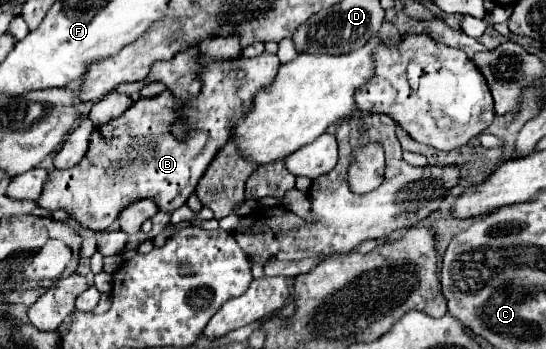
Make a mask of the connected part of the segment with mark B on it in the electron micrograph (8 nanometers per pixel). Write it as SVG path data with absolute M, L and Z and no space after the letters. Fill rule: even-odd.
M262 52L256 58L234 58L234 60L220 60L220 62L206 62L202 72L202 92L188 100L186 104L178 104L176 96L166 90L154 98L140 98L134 102L120 118L114 118L102 126L96 126L90 134L90 146L86 156L70 170L50 170L50 182L46 182L42 190L42 198L38 198L38 206L44 210L64 210L70 218L76 218L82 228L90 230L106 230L114 218L120 216L124 208L132 202L150 198L156 202L158 210L172 214L176 208L184 206L188 196L196 190L198 180L202 178L204 170L208 168L210 160L216 156L220 146L230 140L230 122L240 120L244 108L250 104L254 94L268 86L278 72L280 60L276 54ZM182 108L182 118L186 120L186 136L178 140L170 126L176 122L176 110Z

